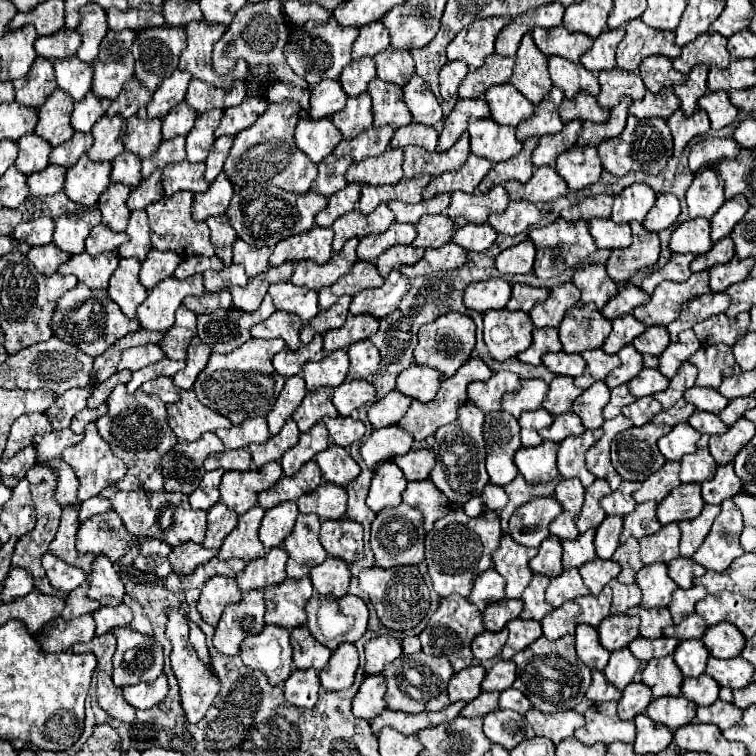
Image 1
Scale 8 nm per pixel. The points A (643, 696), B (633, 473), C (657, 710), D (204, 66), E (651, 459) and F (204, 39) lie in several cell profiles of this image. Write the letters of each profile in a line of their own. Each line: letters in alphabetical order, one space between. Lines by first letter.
A
B E
C
D F

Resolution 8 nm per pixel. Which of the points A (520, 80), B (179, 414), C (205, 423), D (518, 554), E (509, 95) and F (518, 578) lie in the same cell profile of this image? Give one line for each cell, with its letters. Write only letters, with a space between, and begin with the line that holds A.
A
B C
D F
E

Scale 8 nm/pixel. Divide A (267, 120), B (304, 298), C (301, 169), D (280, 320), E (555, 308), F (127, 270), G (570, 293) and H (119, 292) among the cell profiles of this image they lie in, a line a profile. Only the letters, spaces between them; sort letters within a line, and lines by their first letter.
A C
B
D
E G
F H

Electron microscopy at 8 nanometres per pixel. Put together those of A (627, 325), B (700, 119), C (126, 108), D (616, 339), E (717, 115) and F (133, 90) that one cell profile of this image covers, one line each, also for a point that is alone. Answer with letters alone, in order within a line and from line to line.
A D
B
C F
E

